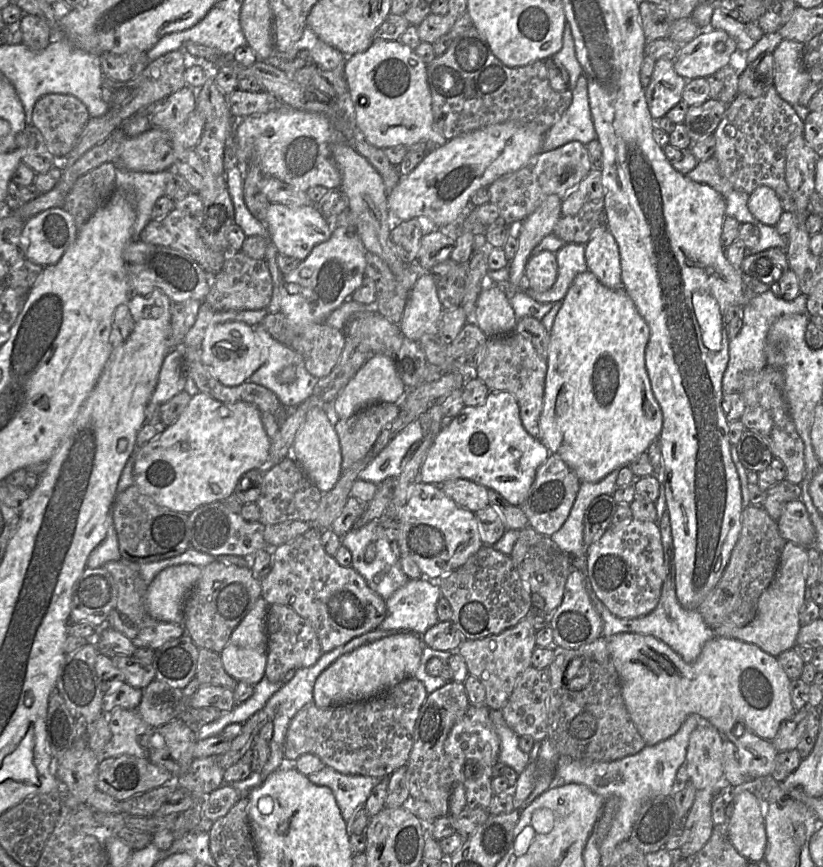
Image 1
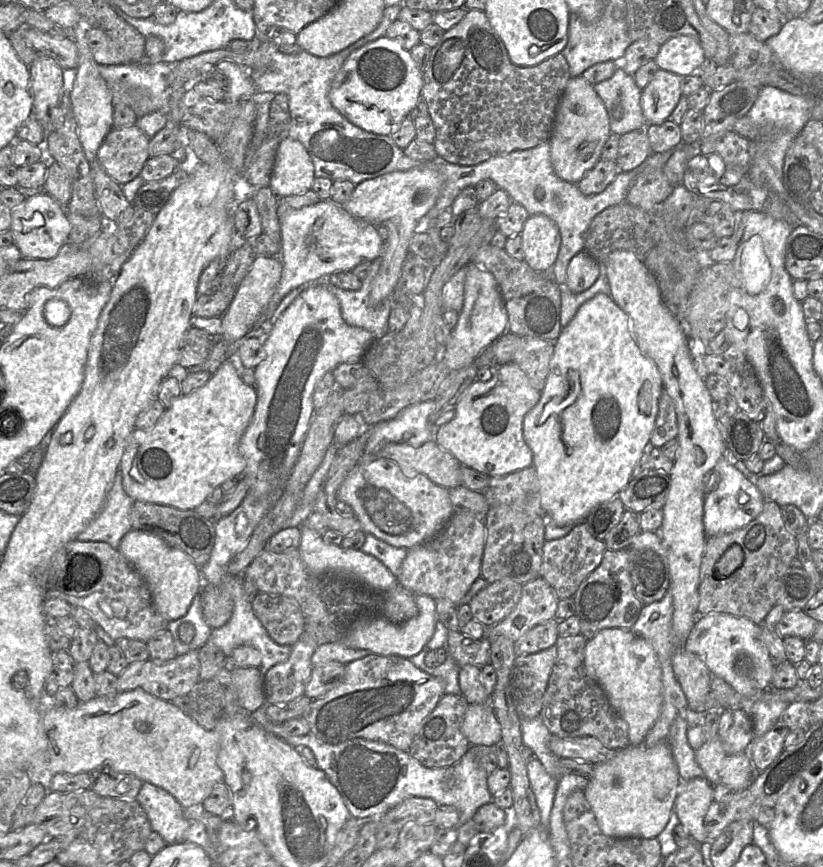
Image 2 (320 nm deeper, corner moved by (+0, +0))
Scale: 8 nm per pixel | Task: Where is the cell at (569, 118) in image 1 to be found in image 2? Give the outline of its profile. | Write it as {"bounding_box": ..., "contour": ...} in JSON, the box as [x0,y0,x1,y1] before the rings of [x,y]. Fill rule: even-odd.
{"bounding_box":[593,67,646,136],"contour":[[[617,67],[611,78],[593,85],[593,88],[607,110],[610,133],[621,136],[646,127],[640,105],[642,89],[636,85],[633,75]],[[615,105],[621,105],[623,108],[623,116],[620,120],[614,118]]]}

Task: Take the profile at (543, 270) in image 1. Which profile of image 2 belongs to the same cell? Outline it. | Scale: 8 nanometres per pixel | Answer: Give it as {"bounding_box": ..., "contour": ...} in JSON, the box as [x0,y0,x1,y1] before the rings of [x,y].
{"bounding_box":[521,214,561,272],"contour":[[[543,214],[531,215],[521,232],[524,261],[536,272],[548,272],[561,245],[558,226]]]}

